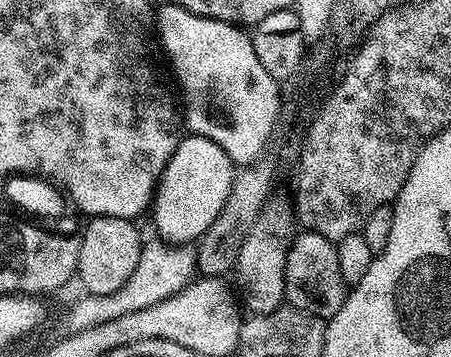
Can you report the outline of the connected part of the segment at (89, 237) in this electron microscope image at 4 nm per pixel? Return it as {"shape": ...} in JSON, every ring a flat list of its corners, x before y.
{"shape":[[116,216,91,217,86,231,80,234,80,256,78,257,77,281,82,281,82,290,87,294,114,294,136,269,140,260,144,238,138,235,135,223,128,218]]}

